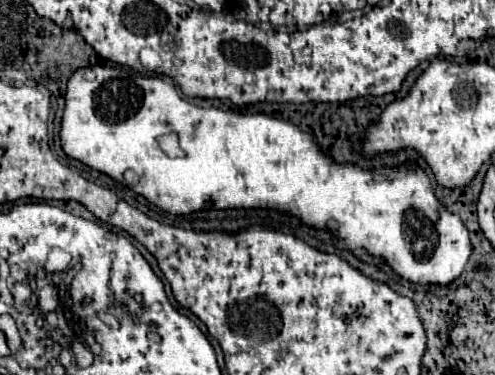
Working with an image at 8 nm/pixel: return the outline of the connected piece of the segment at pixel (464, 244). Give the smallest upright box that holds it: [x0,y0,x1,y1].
[61,65,471,285]

